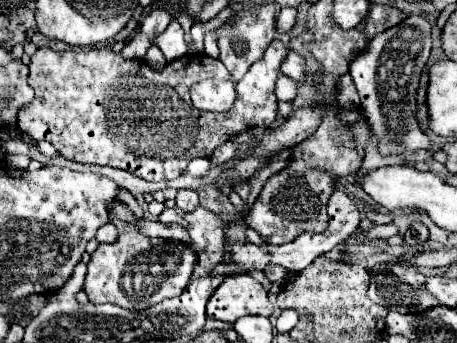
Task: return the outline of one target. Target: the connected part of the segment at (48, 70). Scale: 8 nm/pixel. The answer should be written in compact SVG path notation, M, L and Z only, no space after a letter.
M274 40L264 56L250 66L246 76L236 84L236 102L228 112L204 112L198 110L188 96L190 82L198 82L204 78L220 78L230 80L230 72L226 66L210 58L202 56L184 56L174 62L168 62L162 70L150 68L144 60L124 60L120 54L110 48L96 50L70 50L70 52L54 52L50 48L40 48L32 56L30 78L28 84L34 88L36 98L20 108L18 112L18 128L34 138L36 142L48 140L64 158L82 162L82 164L100 164L112 166L132 172L150 182L174 180L182 172L192 158L204 156L210 158L214 148L224 144L228 138L248 130L248 128L270 128L278 116L278 100L274 96L274 84L280 74L280 62L284 60L288 48Z

